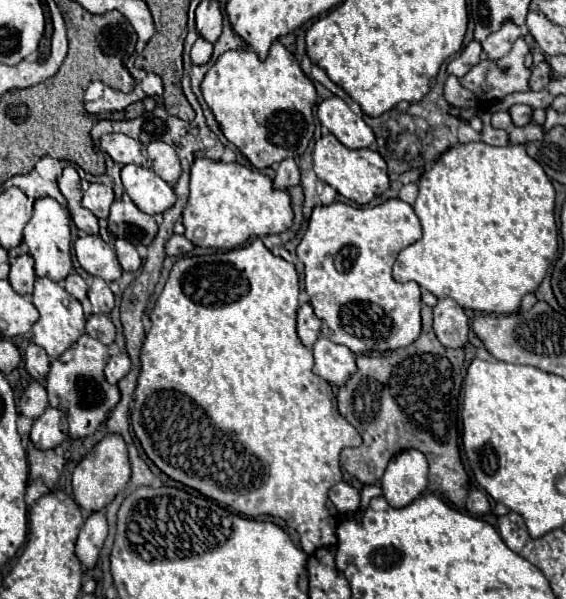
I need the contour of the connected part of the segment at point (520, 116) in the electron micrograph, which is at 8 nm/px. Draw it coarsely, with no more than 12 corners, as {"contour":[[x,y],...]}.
{"contour":[[513,105],[509,115],[513,125],[523,127],[531,121],[529,105]]}

